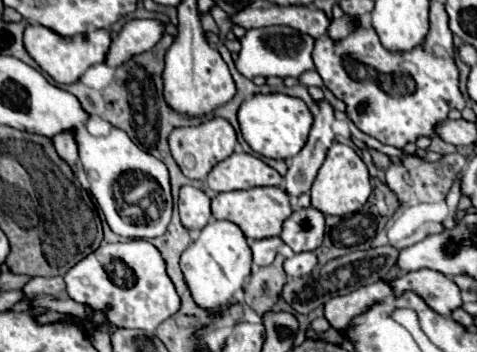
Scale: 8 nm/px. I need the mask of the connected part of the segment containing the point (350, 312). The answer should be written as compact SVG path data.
M388 280L374 282L370 286L362 286L350 294L346 294L346 296L336 296L336 298L328 300L324 304L324 316L334 330L342 332L356 314L368 310L374 302L390 300L392 296L394 296L394 290L388 284Z

